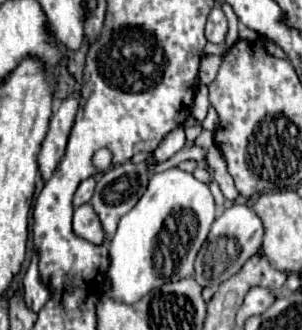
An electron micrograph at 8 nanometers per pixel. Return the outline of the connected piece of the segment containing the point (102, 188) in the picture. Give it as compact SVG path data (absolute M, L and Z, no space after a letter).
M119 164L111 166L97 180L97 188L89 204L97 212L105 234L111 238L117 230L121 216L125 216L135 202L141 198L147 188L147 172L145 164Z

